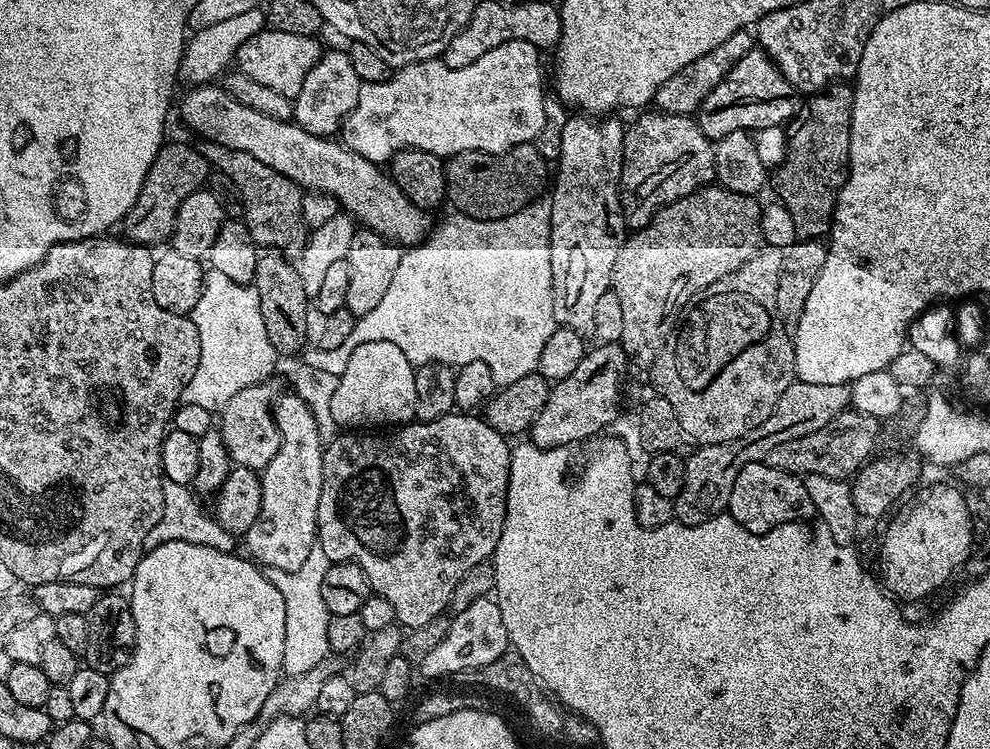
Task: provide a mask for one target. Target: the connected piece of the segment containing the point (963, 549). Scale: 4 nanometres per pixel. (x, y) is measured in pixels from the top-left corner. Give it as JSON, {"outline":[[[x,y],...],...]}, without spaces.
{"outline":[[[936,484],[926,489],[908,513],[900,512],[889,522],[880,544],[879,575],[882,580],[884,575],[883,583],[893,597],[915,602],[931,597],[931,592],[951,581],[956,564],[973,552],[973,518],[964,501],[965,493],[956,488]]]}

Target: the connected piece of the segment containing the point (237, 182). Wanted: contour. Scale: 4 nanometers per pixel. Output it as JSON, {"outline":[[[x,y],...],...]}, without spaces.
{"outline":[[[208,146],[203,149],[213,169],[221,168],[236,189],[239,207],[244,207],[242,219],[250,230],[250,238],[264,250],[275,250],[285,258],[298,258],[308,242],[310,229],[302,216],[305,193],[300,185],[275,172],[266,162],[258,162],[245,152],[231,152],[229,148]]]}

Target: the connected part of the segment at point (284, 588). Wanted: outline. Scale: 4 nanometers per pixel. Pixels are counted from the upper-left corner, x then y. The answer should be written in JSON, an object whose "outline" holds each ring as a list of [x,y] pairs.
{"outline":[[[317,547],[310,550],[310,558],[306,558],[305,564],[299,570],[287,572],[286,570],[274,570],[273,568],[267,569],[268,581],[275,586],[278,594],[282,594],[282,602],[286,602],[286,650],[282,650],[282,666],[284,672],[289,676],[306,674],[308,670],[314,670],[314,666],[318,666],[323,660],[329,659],[328,621],[330,617],[326,610],[326,602],[322,598],[322,578],[326,578],[329,563],[324,551]]]}

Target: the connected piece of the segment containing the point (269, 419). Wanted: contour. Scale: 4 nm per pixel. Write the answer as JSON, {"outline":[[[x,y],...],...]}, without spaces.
{"outline":[[[270,380],[260,381],[259,384],[251,384],[245,390],[240,390],[230,398],[230,402],[221,411],[220,431],[223,434],[223,441],[226,442],[227,452],[236,466],[261,472],[280,449],[280,432],[277,430],[272,409],[272,394],[276,388],[272,383]]]}

